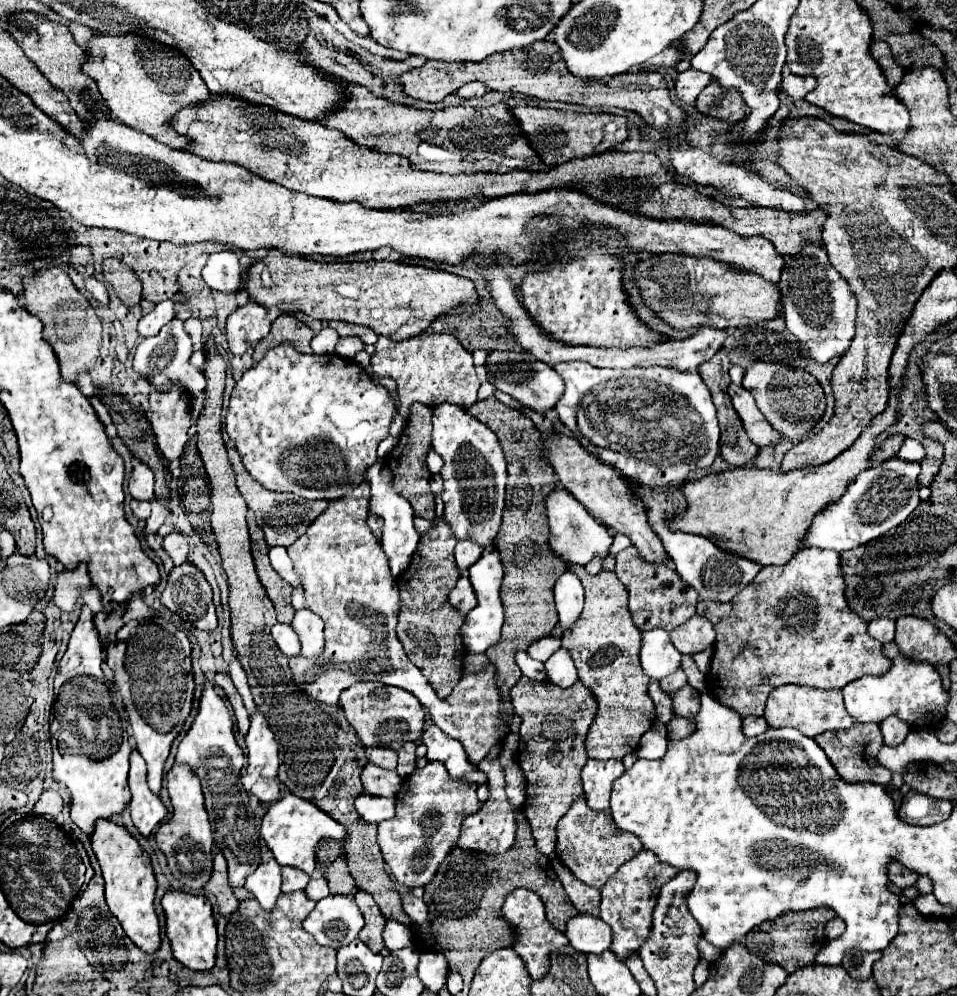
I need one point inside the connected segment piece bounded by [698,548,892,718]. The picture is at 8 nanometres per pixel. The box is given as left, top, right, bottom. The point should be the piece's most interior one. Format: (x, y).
(792, 625)

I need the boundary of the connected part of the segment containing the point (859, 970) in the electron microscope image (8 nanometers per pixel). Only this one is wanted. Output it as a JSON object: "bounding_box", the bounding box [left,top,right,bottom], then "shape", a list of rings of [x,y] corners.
{"bounding_box":[842,948,882,978],"shape":[[[852,948],[844,954],[842,958],[842,966],[844,970],[848,970],[848,974],[852,978],[868,978],[868,974],[872,976],[872,964],[882,956],[880,950],[876,952],[864,952],[858,948]]]}

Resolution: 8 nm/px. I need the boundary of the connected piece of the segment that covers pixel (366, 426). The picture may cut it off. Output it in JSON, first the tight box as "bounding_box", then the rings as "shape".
{"bounding_box":[226,344,394,500],"shape":[[[280,344],[280,346],[270,348],[266,352],[266,356],[260,362],[256,362],[252,368],[248,368],[244,372],[244,376],[236,382],[232,396],[230,396],[228,412],[226,412],[226,432],[228,432],[230,440],[234,440],[234,448],[238,450],[248,474],[256,482],[260,482],[264,488],[274,490],[274,492],[292,492],[292,494],[308,498],[308,500],[336,500],[336,498],[342,498],[348,492],[352,492],[352,488],[356,488],[364,480],[364,470],[368,470],[378,460],[376,448],[384,440],[384,436],[388,436],[388,428],[392,424],[392,412],[394,412],[394,404],[392,404],[392,400],[388,400],[388,392],[384,392],[384,388],[372,384],[372,380],[368,380],[368,374],[364,372],[364,368],[360,368],[356,362],[344,360],[336,354],[322,354],[322,356],[300,354],[292,348],[292,344]]]}

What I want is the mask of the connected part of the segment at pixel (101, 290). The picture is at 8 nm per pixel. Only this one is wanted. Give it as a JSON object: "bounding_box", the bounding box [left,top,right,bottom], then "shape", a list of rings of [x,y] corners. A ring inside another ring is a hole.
{"bounding_box":[86,278,110,304],"shape":[[[88,278],[86,280],[86,288],[92,292],[92,296],[100,302],[100,304],[108,304],[110,302],[110,296],[106,292],[106,286],[102,282],[98,282],[96,278]]]}

